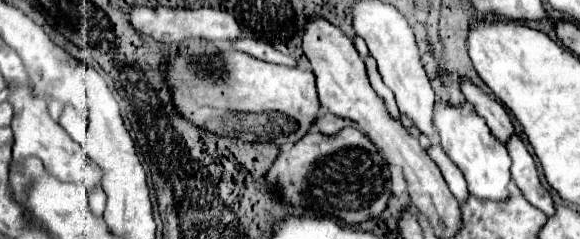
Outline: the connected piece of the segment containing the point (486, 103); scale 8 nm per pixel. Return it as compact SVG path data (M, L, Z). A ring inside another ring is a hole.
M467 78L461 80L461 90L463 90L465 98L475 104L477 114L481 118L485 118L485 122L487 122L489 130L493 132L493 136L499 142L507 144L507 140L515 134L515 126L513 126L513 120L509 118L507 110L503 108L503 104L497 102L497 100L491 100L491 96L487 96L481 88L471 84Z

